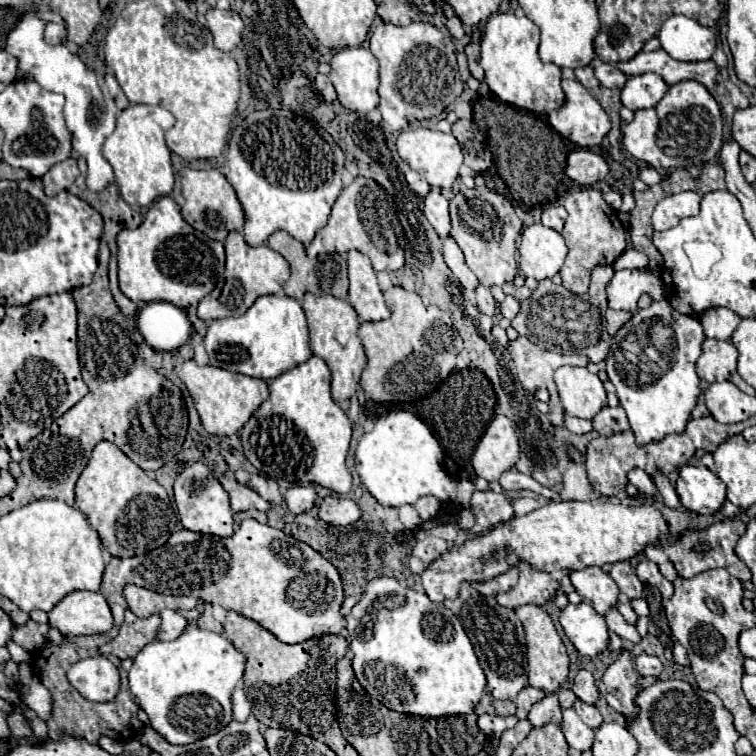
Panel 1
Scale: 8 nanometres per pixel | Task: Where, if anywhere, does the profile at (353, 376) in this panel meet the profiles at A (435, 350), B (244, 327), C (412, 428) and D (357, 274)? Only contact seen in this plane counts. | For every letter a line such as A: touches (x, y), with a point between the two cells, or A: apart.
A: touches (364, 350)
B: touches (307, 327)
C: apart
D: touches (354, 309)

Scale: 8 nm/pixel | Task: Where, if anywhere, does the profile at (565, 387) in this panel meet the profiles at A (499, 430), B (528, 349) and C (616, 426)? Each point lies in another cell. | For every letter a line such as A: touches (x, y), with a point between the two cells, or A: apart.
A: apart
B: touches (555, 383)
C: touches (598, 410)

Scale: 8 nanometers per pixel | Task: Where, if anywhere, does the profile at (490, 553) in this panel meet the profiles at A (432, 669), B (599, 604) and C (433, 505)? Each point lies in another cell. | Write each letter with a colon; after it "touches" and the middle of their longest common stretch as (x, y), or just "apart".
A: touches (432, 600)
B: touches (587, 566)
C: apart

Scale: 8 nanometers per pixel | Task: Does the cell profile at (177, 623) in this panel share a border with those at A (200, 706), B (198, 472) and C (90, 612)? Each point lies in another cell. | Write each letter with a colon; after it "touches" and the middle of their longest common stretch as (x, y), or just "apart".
A: touches (174, 638)
B: apart
C: apart

